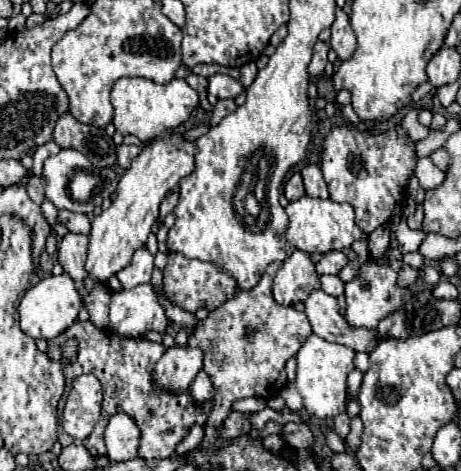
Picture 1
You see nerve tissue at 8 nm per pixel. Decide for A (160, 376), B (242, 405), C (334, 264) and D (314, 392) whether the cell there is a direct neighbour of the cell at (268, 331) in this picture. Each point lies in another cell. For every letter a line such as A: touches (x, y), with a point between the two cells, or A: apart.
A: touches (200, 351)
B: touches (247, 397)
C: apart
D: touches (302, 344)

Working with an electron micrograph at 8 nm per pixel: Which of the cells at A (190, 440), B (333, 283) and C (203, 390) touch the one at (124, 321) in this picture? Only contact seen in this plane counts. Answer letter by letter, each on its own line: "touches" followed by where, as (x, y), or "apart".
A: apart
B: apart
C: apart

